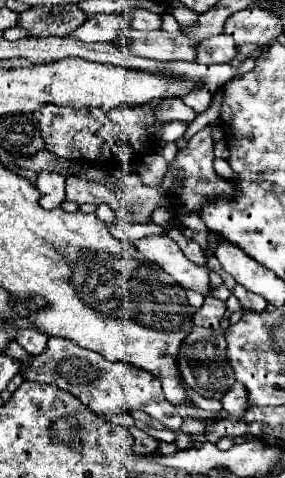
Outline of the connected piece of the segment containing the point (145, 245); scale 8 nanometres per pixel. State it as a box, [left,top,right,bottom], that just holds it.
[133,235,209,295]

